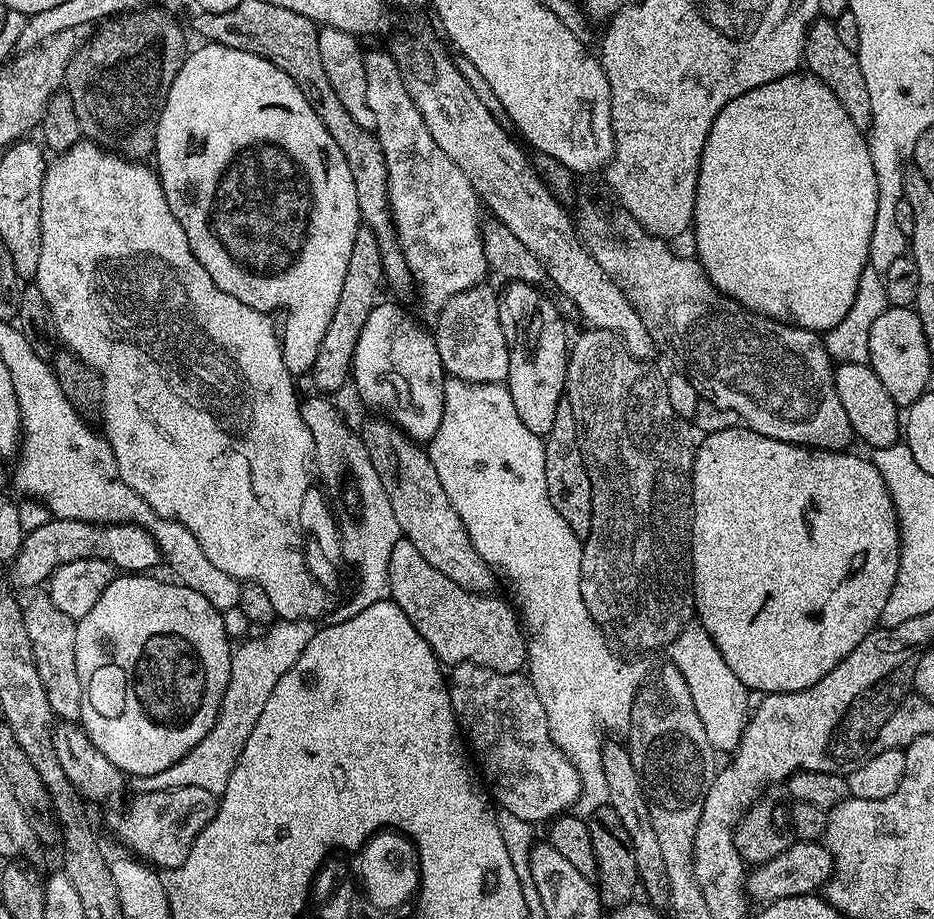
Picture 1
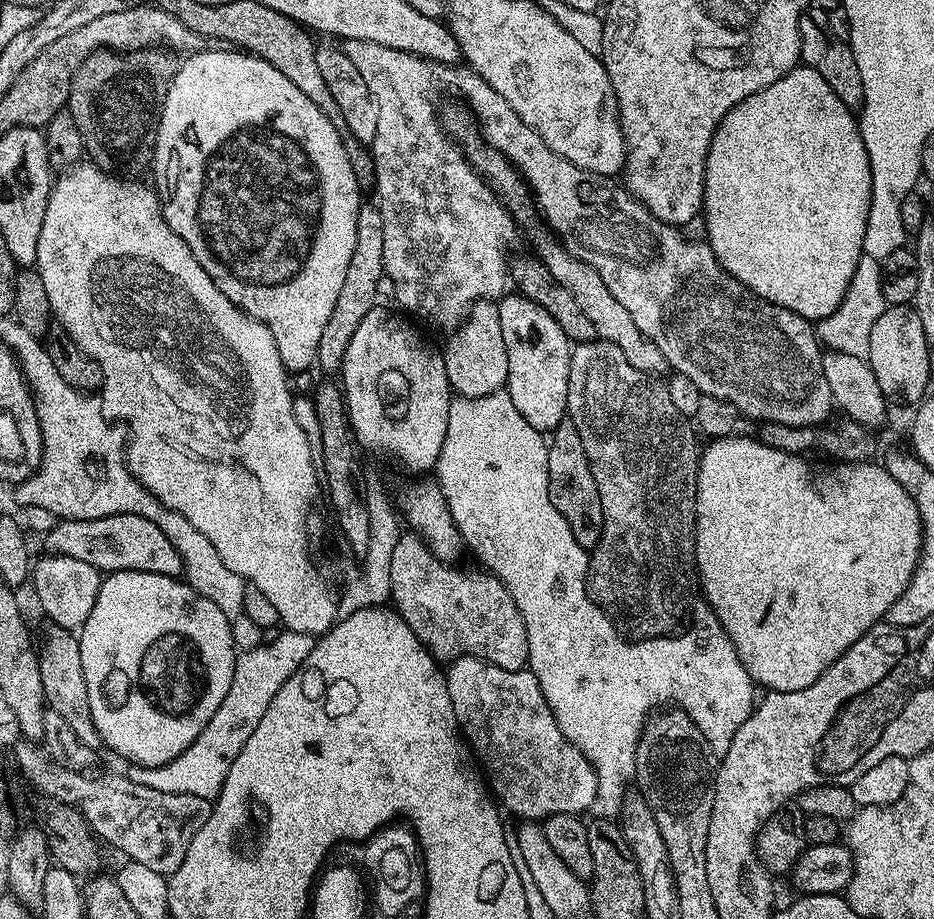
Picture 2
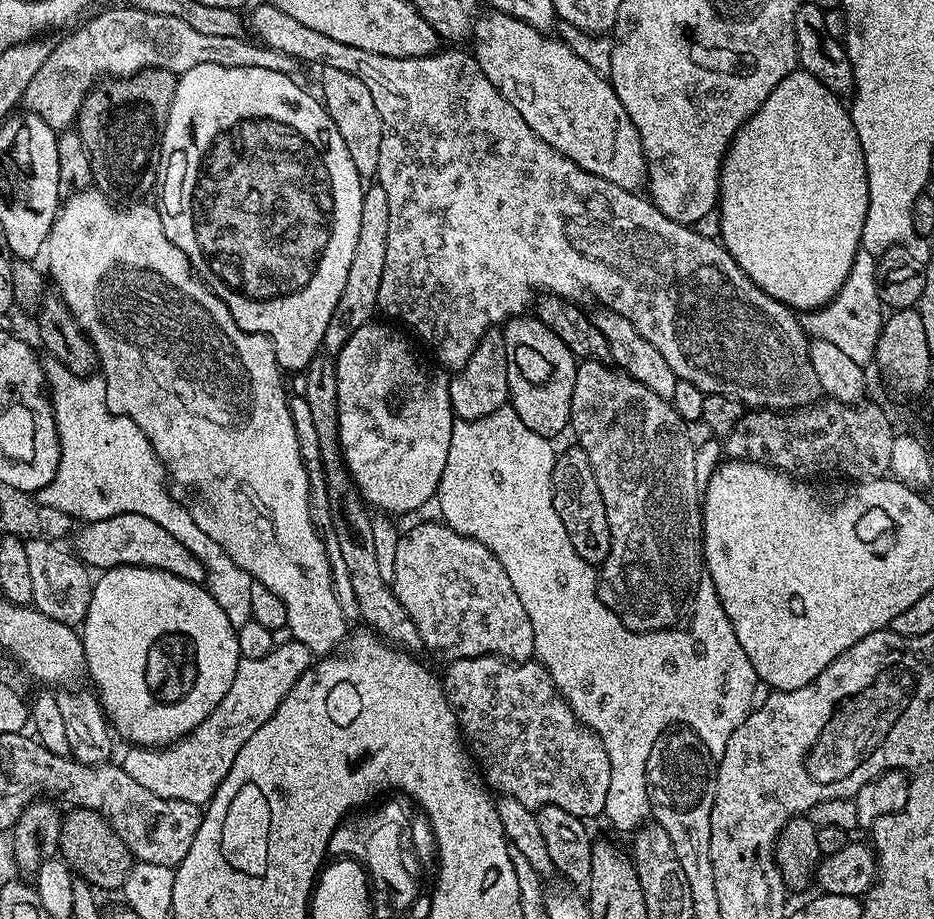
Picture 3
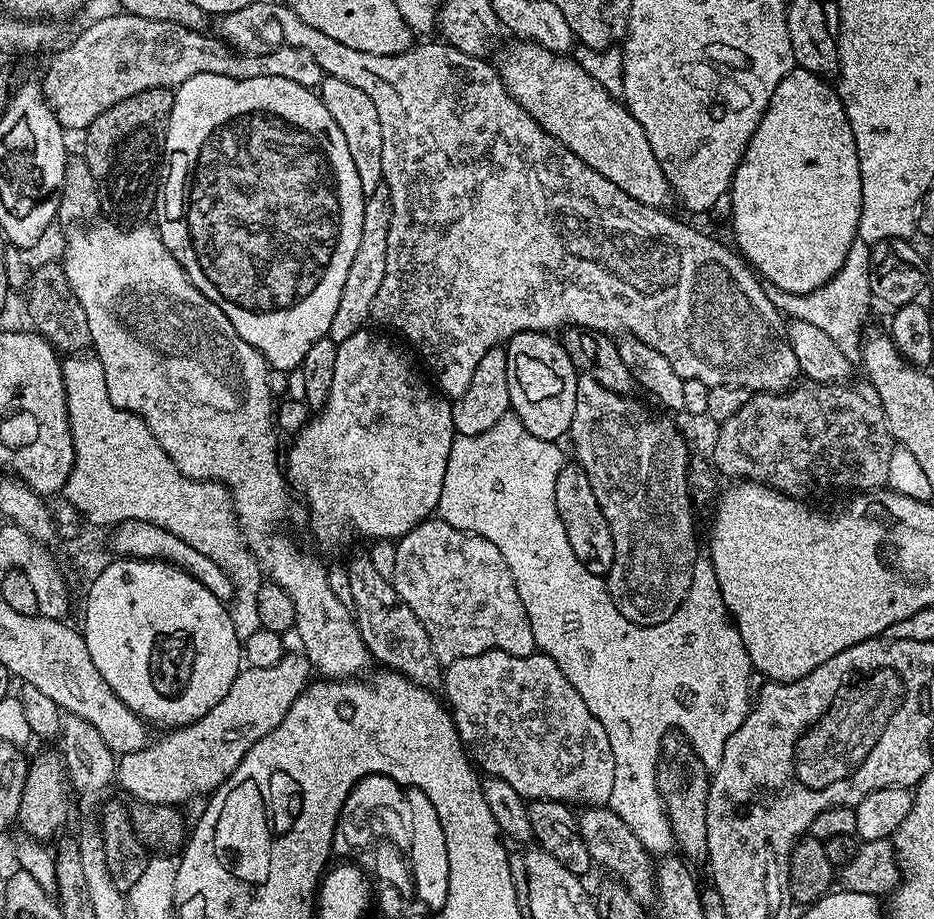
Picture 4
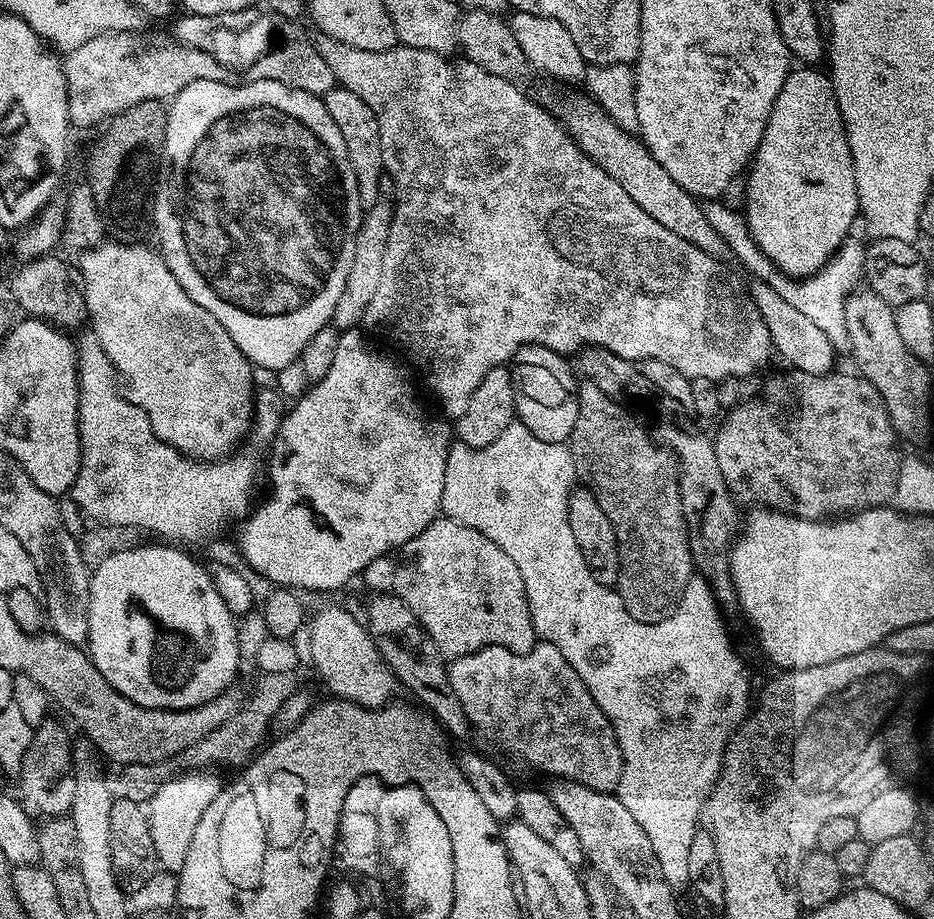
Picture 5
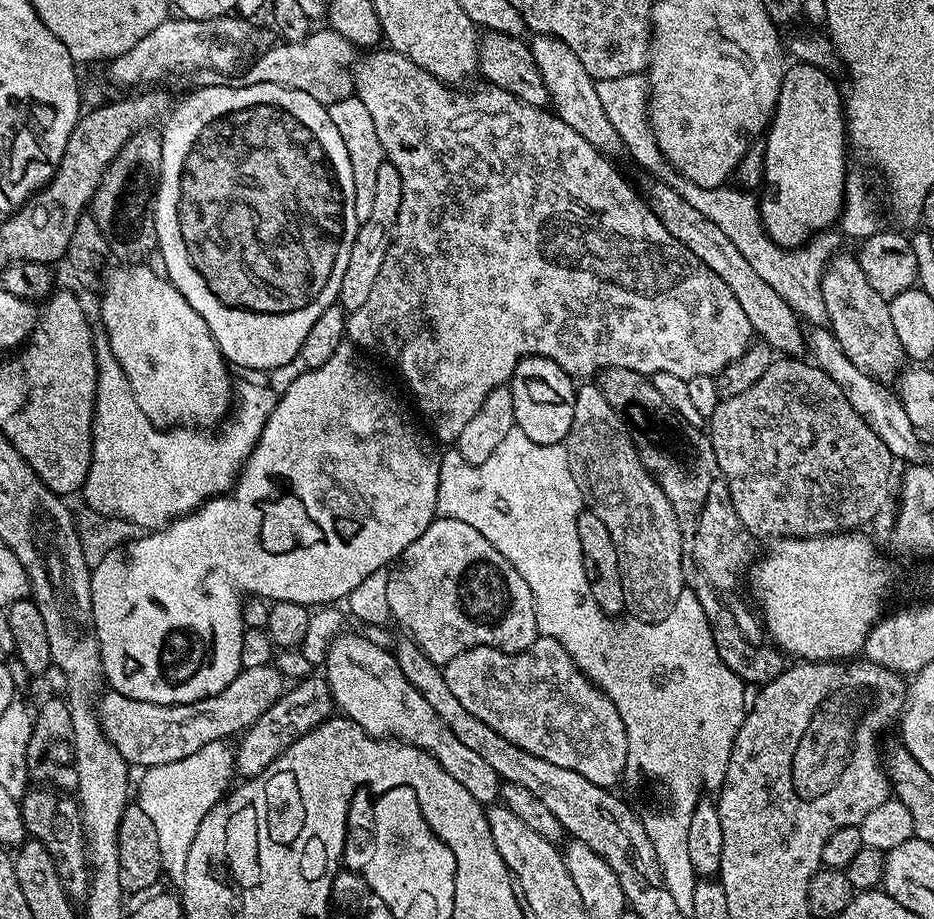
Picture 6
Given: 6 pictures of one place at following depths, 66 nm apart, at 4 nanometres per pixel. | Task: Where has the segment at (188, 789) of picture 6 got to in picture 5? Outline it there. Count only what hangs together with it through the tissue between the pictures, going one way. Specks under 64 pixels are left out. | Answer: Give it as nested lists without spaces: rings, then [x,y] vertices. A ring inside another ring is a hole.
[[[192,770],[185,776],[176,776],[163,785],[157,787],[146,802],[148,821],[150,822],[150,834],[154,838],[154,850],[159,867],[166,872],[179,874],[186,862],[186,854],[190,850],[190,842],[194,838],[194,830],[206,814],[206,806],[214,802],[214,798],[220,792],[222,780],[211,776],[208,770]]]

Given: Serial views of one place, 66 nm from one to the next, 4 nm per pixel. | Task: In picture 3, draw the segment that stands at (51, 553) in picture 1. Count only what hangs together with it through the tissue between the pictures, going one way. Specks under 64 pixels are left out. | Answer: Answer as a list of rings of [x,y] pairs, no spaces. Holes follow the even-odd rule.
[[[114,514],[114,518],[102,518],[85,523],[75,533],[74,552],[92,570],[110,568],[153,568],[174,574],[191,584],[203,585],[206,573],[202,562],[173,538],[163,526],[142,514]],[[80,532],[80,533],[79,533]]]

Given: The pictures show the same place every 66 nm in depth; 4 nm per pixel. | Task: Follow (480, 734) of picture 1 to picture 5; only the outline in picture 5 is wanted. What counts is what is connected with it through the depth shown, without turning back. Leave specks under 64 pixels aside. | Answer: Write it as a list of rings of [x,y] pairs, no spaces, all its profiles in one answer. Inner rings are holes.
[[[538,642],[526,654],[514,654],[505,648],[479,648],[477,652],[455,657],[447,670],[450,686],[477,733],[489,736],[530,767],[545,772],[548,778],[573,780],[590,790],[615,793],[624,759],[612,724],[602,714],[598,702],[594,702],[590,690],[586,690],[582,678],[578,678],[574,666],[562,658],[558,646]]]

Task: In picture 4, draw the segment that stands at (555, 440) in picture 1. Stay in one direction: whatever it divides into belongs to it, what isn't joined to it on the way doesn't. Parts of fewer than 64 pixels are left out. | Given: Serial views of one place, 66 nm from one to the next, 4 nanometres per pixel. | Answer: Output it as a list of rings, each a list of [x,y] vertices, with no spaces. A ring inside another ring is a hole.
[[[565,462],[558,474],[556,509],[562,518],[562,526],[566,526],[570,550],[578,554],[582,566],[586,566],[586,570],[590,570],[595,576],[608,573],[614,562],[614,538],[610,534],[606,514],[602,514],[602,506],[598,506],[598,498],[594,498],[594,486],[590,486],[590,477],[578,462]]]

